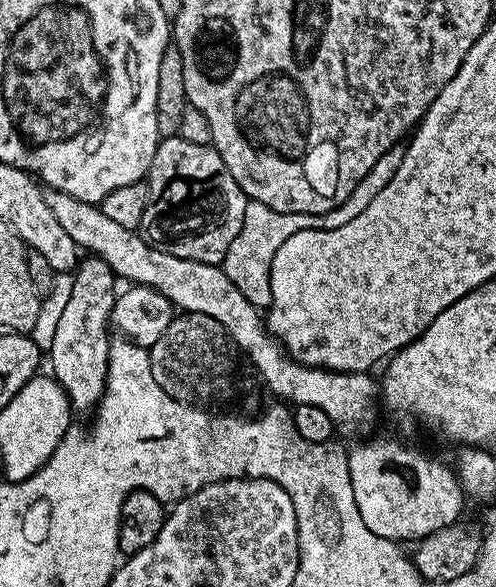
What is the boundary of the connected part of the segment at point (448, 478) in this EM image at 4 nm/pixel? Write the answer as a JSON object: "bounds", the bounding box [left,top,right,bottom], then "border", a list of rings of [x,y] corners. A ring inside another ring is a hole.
{"bounds":[348,440,464,542],"border":[[[370,440],[367,444],[356,445],[354,449],[351,447],[348,455],[352,494],[360,509],[360,518],[364,518],[364,526],[368,526],[372,534],[395,542],[417,542],[428,534],[436,534],[436,530],[444,530],[449,524],[459,523],[464,495],[455,469],[449,463],[446,465],[426,452],[405,448],[398,440]]]}

